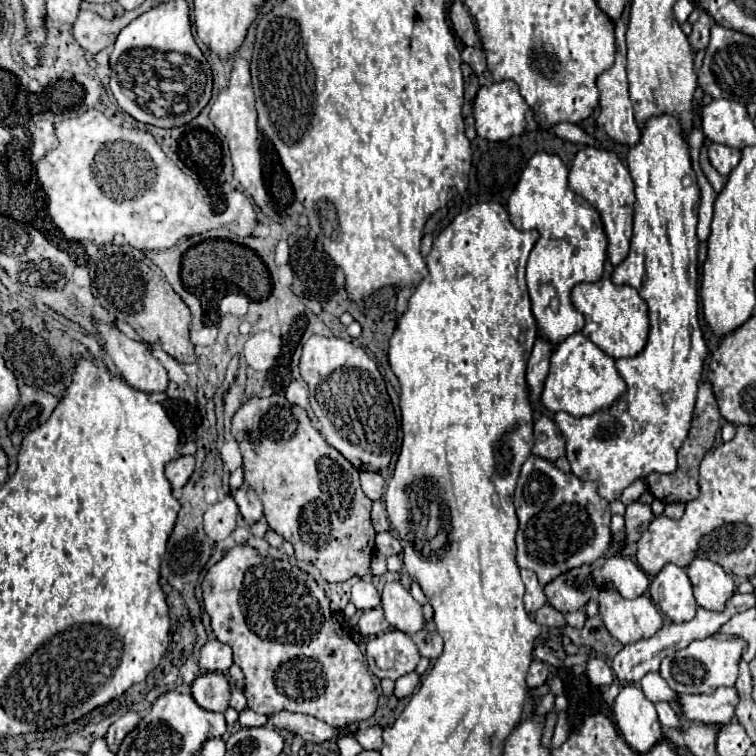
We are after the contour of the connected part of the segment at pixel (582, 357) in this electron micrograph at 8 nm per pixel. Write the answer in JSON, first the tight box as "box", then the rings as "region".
{"box":[540,332,624,418],"region":[[[576,332],[556,344],[550,358],[550,372],[540,394],[542,404],[550,412],[566,412],[580,418],[600,408],[608,408],[608,404],[612,404],[612,400],[616,400],[620,394],[624,394],[624,380],[614,366],[614,358],[592,344],[584,334]]]}

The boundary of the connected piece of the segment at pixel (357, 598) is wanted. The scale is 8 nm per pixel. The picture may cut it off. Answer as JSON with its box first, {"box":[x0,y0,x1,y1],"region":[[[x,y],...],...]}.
{"box":[352,578,380,610],"region":[[[362,578],[352,586],[352,602],[358,610],[372,610],[380,606],[380,594],[368,578]]]}

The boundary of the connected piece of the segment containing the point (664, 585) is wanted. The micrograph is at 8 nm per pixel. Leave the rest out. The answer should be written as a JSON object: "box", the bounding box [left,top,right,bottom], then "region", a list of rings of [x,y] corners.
{"box":[650,564,696,622],"region":[[[666,564],[650,584],[650,598],[660,610],[676,622],[692,620],[696,614],[696,600],[686,570],[676,564]]]}

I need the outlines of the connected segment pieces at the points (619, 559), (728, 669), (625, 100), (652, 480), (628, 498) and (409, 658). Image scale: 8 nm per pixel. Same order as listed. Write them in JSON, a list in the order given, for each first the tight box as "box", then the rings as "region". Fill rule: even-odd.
[{"box":[592,554,650,598],"region":[[[620,554],[608,556],[602,568],[592,572],[592,578],[596,586],[616,586],[624,598],[636,598],[644,594],[650,584],[646,572],[642,572],[632,558],[624,558]]]},{"box":[660,634,744,694],"region":[[[712,634],[704,640],[694,640],[688,648],[678,650],[660,664],[660,676],[678,694],[714,694],[720,686],[734,686],[738,678],[738,662],[744,652],[744,640],[728,634]]]},{"box":[598,20,640,144],"region":[[[618,20],[614,26],[614,36],[616,36],[616,60],[614,64],[604,70],[598,76],[598,90],[600,90],[600,116],[598,116],[598,126],[616,142],[622,144],[636,144],[640,140],[640,126],[636,124],[632,102],[628,96],[628,80],[626,80],[626,44],[624,44],[624,34],[626,26]]]},{"box":[646,382,720,504],"region":[[[704,382],[698,388],[692,430],[690,430],[688,438],[684,440],[682,450],[678,452],[678,470],[674,474],[666,474],[666,476],[654,472],[646,478],[648,480],[648,490],[654,494],[654,498],[662,500],[664,504],[670,504],[670,502],[688,502],[688,500],[694,500],[698,496],[698,466],[700,466],[702,458],[706,456],[706,452],[714,446],[714,438],[716,438],[718,430],[720,430],[718,404],[716,404],[716,398],[712,394],[712,386],[708,382]]]},{"box":[622,480,646,504],"region":[[[636,480],[636,484],[624,492],[622,502],[624,502],[624,504],[630,504],[630,502],[638,500],[644,492],[646,492],[646,482],[644,482],[644,480]]]},{"box":[366,630,420,680],"region":[[[386,630],[384,634],[368,640],[366,660],[378,680],[398,680],[416,668],[420,652],[408,634],[400,630]]]}]

